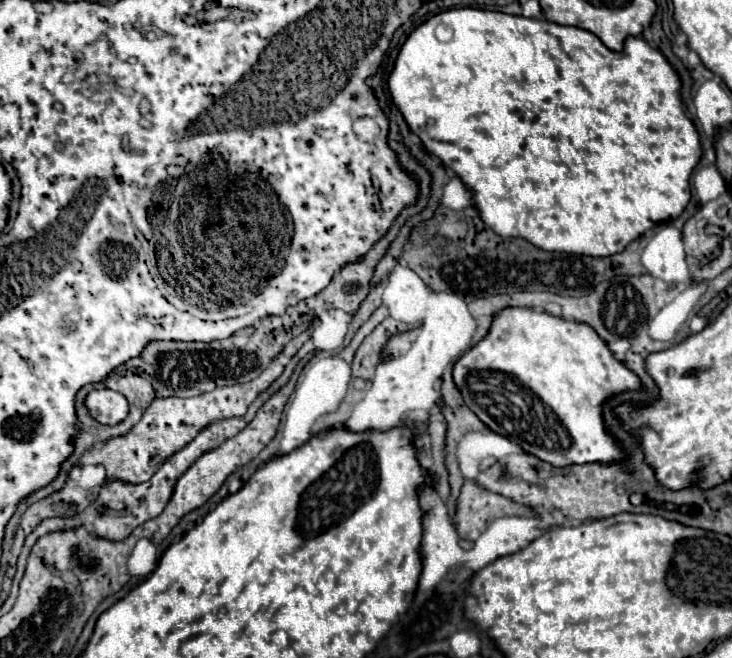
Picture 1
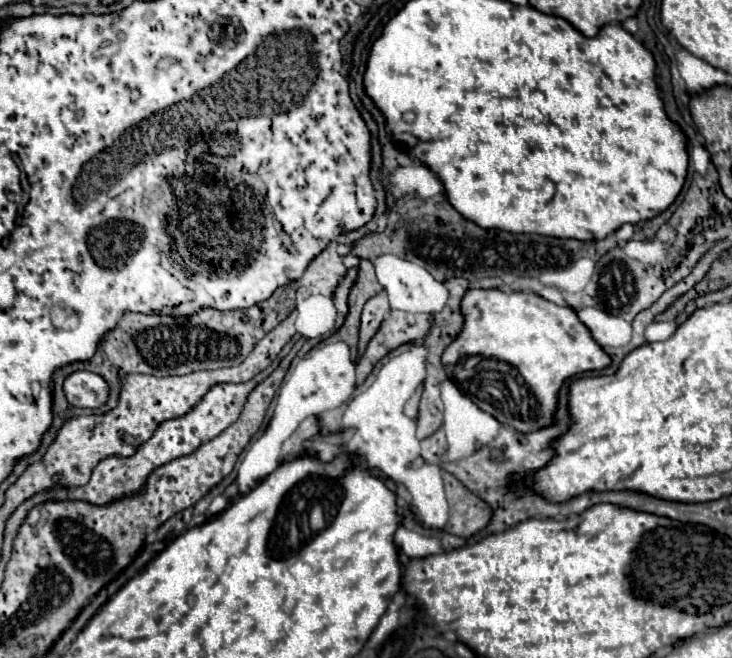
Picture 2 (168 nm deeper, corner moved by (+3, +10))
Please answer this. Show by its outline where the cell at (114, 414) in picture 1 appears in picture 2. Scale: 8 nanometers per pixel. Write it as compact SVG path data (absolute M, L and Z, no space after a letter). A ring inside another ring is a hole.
M80 370L64 380L64 394L72 406L98 408L108 400L108 384L98 374Z

